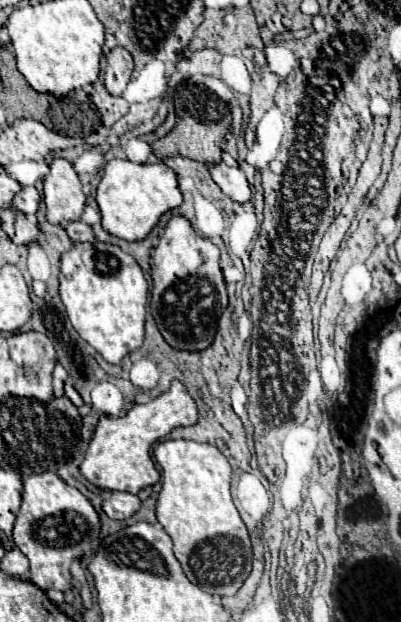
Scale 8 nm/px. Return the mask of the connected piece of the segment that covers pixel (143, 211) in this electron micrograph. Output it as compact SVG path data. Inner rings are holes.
M110 160L98 186L96 202L102 210L102 226L112 236L128 242L144 240L158 224L160 216L182 204L174 170L166 164L134 164L130 160Z

